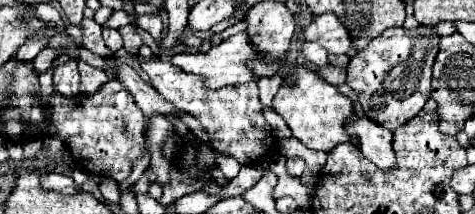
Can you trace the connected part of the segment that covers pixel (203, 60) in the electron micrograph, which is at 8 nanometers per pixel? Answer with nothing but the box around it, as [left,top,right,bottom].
[171,33,257,89]

